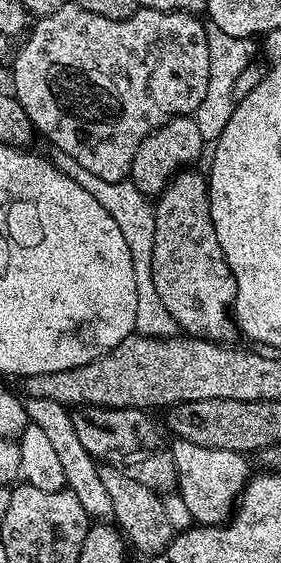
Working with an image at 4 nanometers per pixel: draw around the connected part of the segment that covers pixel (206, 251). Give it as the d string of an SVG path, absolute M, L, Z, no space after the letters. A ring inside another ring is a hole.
M183 169L175 171L166 188L162 190L162 194L157 196L154 203L154 216L156 217L156 245L152 245L152 282L156 285L156 293L160 297L160 301L164 301L168 313L172 313L172 317L177 321L179 328L185 334L196 339L213 339L215 341L230 341L233 335L236 335L236 324L232 318L231 307L234 302L234 274L230 272L229 265L226 264L224 253L220 249L220 241L216 237L216 229L212 221L212 213L210 212L210 193L208 190L208 179L205 174L202 175L198 169Z

